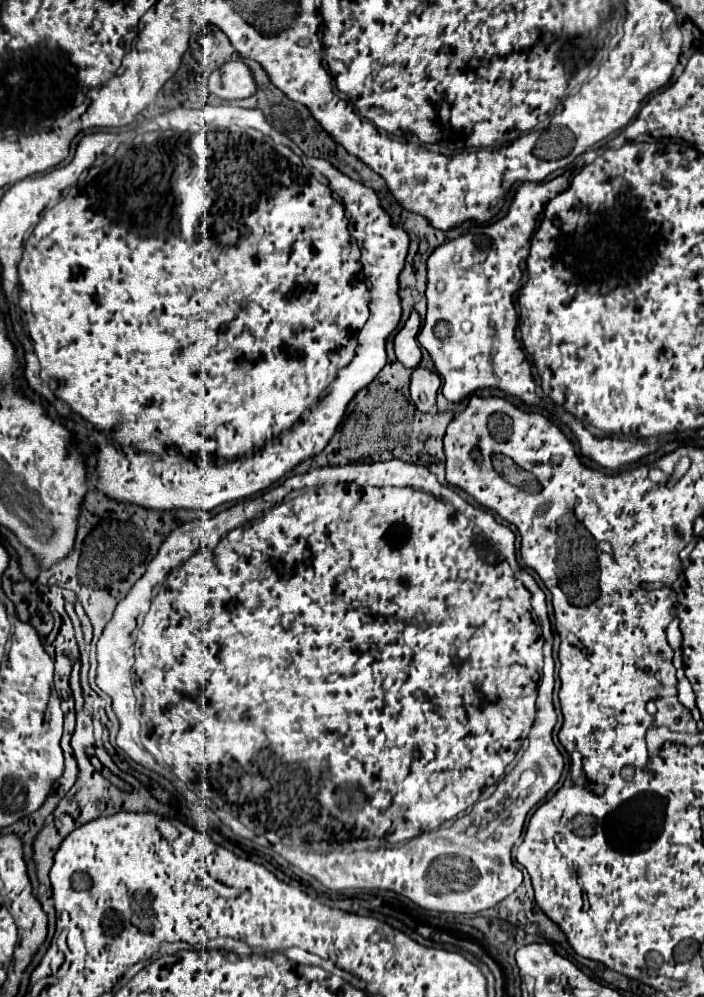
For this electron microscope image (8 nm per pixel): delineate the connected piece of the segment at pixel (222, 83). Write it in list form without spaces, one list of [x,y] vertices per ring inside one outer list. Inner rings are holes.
[[[229,61],[209,75],[207,89],[225,101],[243,99],[255,93],[255,77],[243,61]]]

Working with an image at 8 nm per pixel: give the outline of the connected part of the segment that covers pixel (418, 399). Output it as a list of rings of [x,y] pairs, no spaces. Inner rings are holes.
[[[413,369],[411,375],[411,401],[419,413],[429,413],[435,409],[435,399],[439,391],[441,379],[437,373],[427,369]]]

